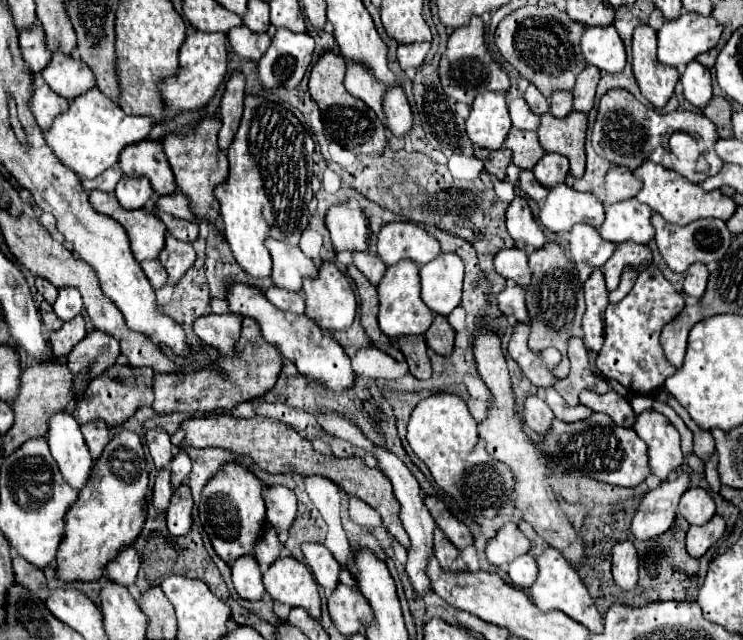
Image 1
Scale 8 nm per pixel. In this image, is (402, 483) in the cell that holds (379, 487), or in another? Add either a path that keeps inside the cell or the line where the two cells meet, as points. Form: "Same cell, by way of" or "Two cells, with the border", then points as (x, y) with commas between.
Two cells, with the border (377, 468), (389, 479), (393, 493), (401, 504), (400, 518), (410, 539), (410, 549), (408, 550)

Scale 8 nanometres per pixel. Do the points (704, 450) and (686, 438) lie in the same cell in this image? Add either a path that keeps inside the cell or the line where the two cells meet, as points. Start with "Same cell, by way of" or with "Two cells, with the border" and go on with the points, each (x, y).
Two cells, with the border (668, 404), (679, 414), (679, 417), (683, 419), (685, 425), (687, 425), (687, 427), (693, 432), (694, 453)

